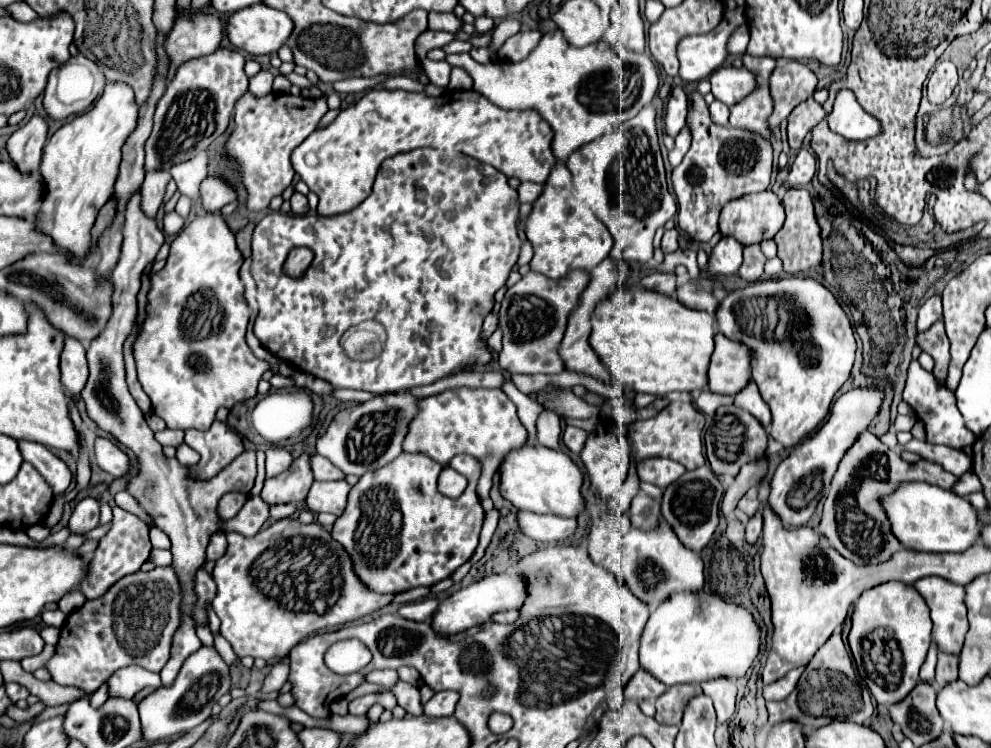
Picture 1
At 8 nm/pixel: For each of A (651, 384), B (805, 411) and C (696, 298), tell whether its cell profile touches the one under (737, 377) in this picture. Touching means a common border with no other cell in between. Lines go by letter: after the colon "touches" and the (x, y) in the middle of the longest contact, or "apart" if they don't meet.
A: touches (708, 360)
B: touches (744, 345)
C: apart

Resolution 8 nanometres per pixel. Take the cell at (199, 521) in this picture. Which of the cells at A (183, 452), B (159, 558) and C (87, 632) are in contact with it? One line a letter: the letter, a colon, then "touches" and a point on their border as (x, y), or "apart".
A: touches (181, 463)
B: touches (172, 557)
C: touches (180, 595)

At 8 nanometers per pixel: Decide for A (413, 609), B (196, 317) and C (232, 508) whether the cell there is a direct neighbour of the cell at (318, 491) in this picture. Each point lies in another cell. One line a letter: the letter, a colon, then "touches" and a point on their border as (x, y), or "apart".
A: apart
B: apart
C: apart

